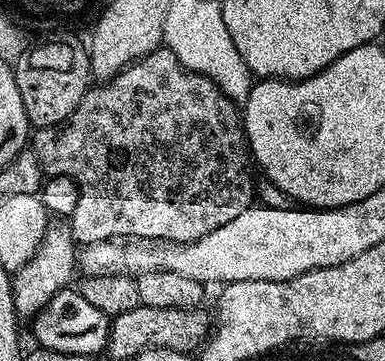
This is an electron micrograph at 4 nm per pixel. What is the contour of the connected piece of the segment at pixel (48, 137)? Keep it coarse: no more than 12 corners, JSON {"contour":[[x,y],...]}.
{"contour":[[165,45],[37,128],[78,245],[252,205],[239,106]]}

